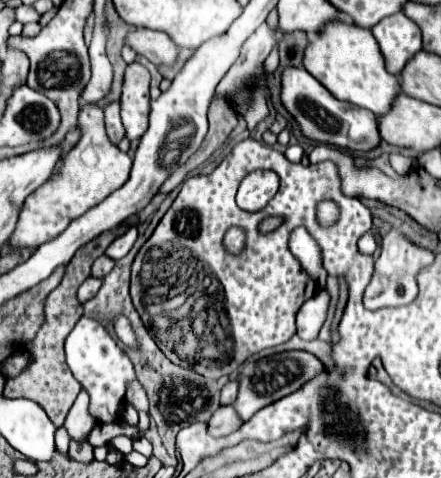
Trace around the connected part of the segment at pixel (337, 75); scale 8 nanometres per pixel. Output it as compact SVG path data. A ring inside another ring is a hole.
M332 23L332 27L324 31L324 35L308 45L302 67L314 79L318 79L336 99L370 109L376 115L386 115L392 109L394 99L402 93L400 79L386 71L382 51L372 31L362 29L354 23Z

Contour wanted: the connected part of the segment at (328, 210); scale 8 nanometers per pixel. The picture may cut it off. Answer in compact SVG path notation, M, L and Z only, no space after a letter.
M320 203L318 207L318 219L322 225L332 225L336 221L338 207L334 203Z

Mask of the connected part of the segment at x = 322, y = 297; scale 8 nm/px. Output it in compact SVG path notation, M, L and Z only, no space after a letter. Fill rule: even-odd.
M318 291L312 299L308 299L300 311L296 313L296 327L298 327L298 337L304 341L316 339L324 319L326 319L326 309L328 309L328 293Z

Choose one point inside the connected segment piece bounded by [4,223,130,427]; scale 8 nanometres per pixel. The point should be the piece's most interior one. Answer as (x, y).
(46, 380)

